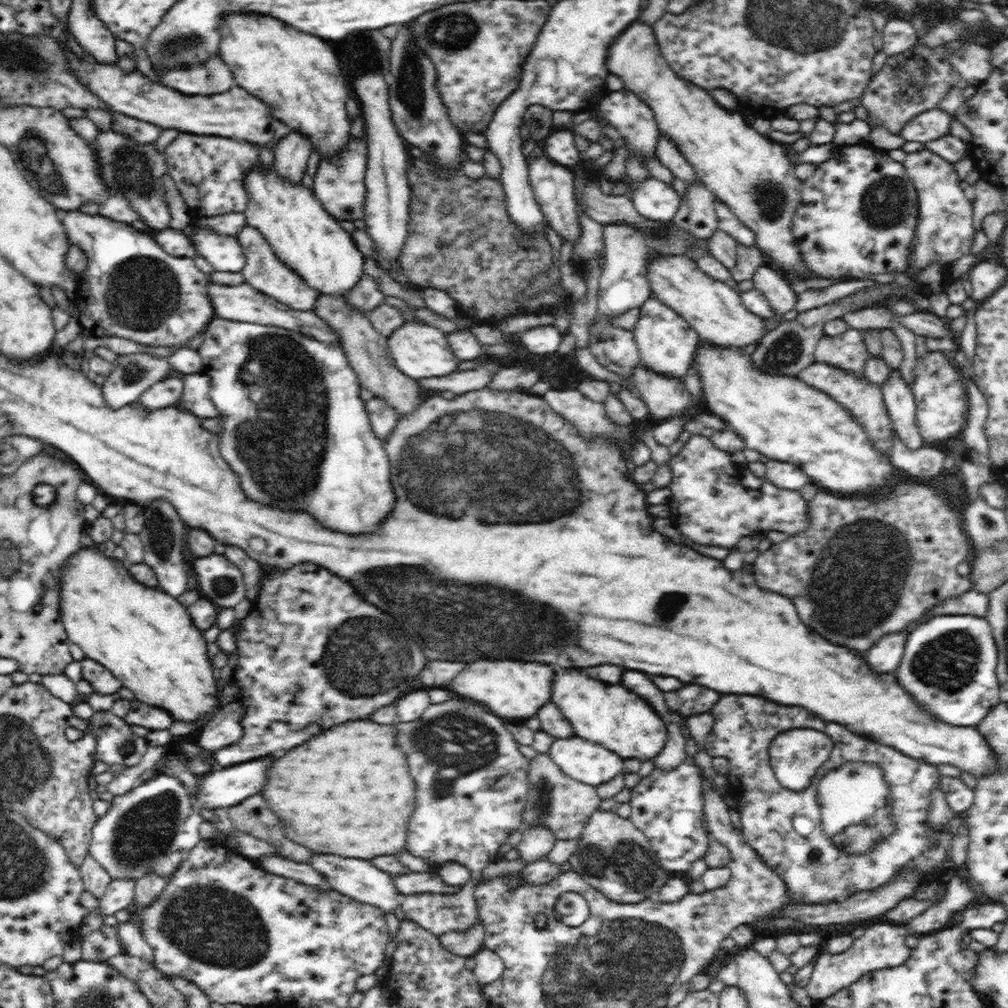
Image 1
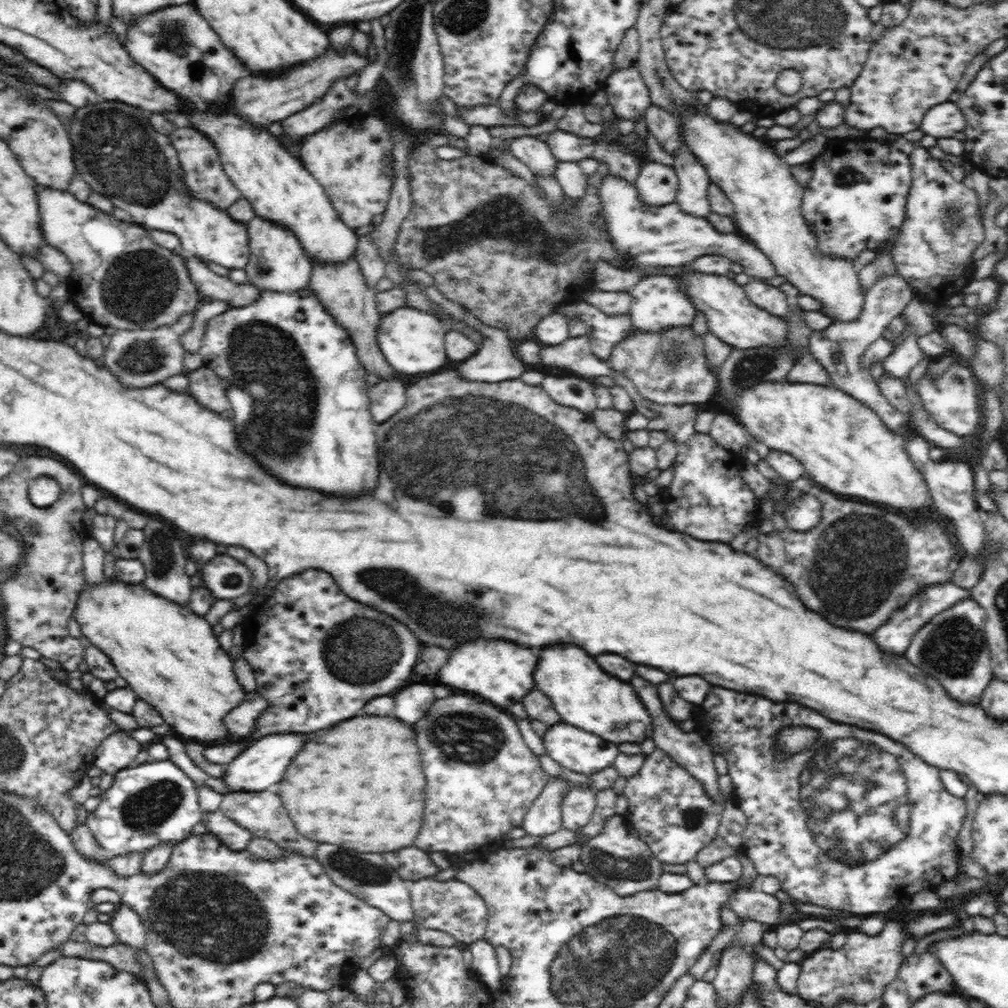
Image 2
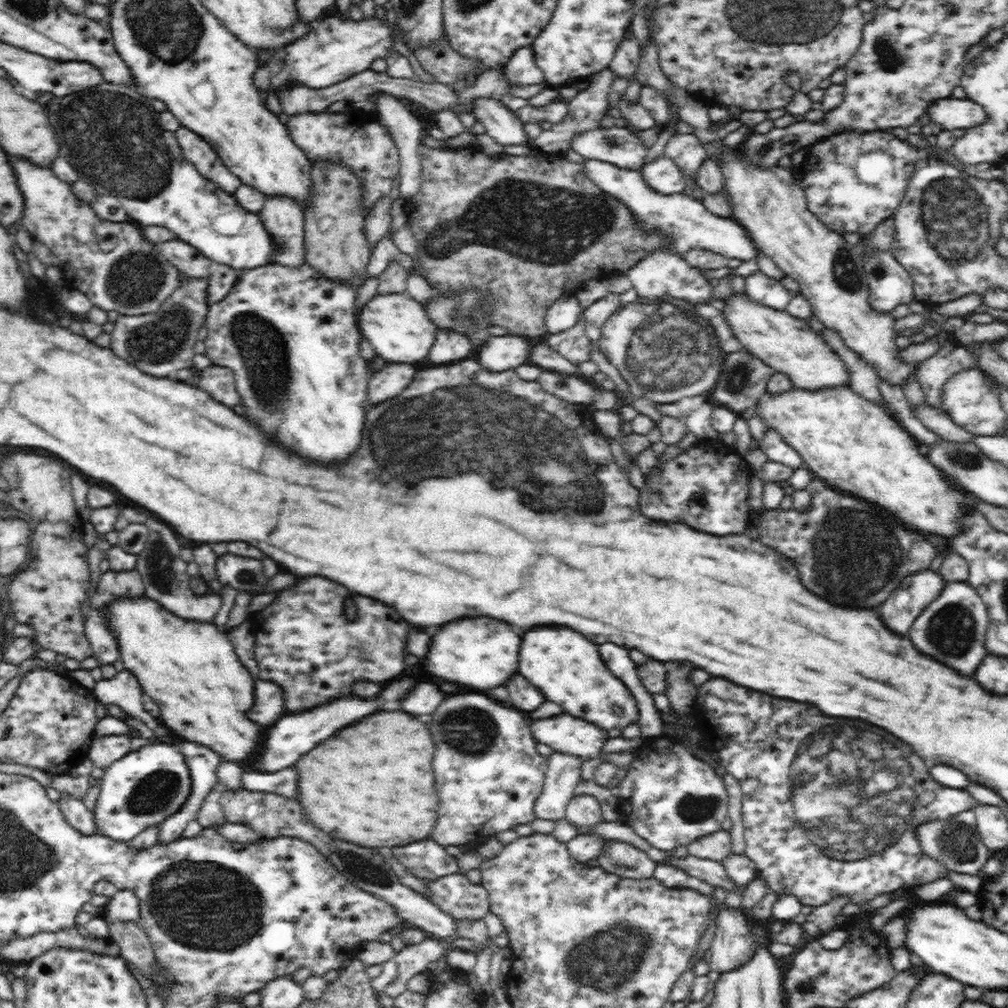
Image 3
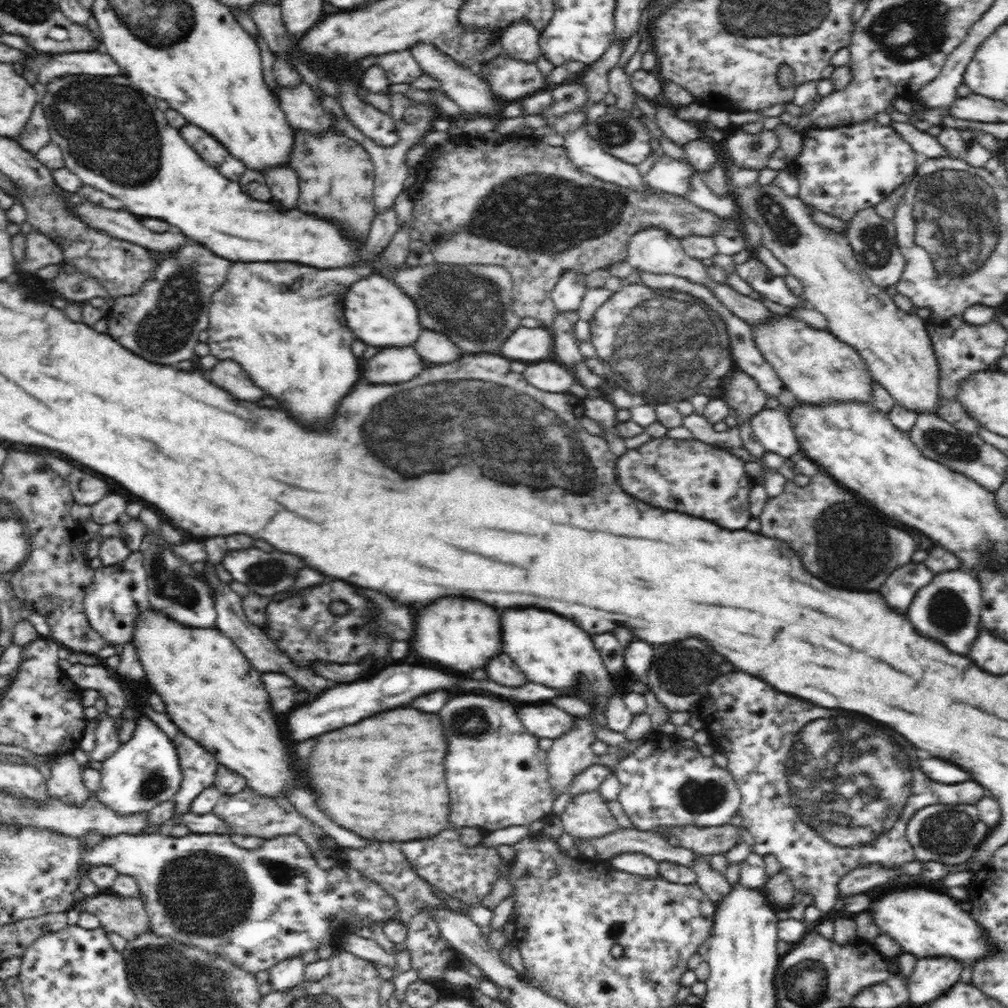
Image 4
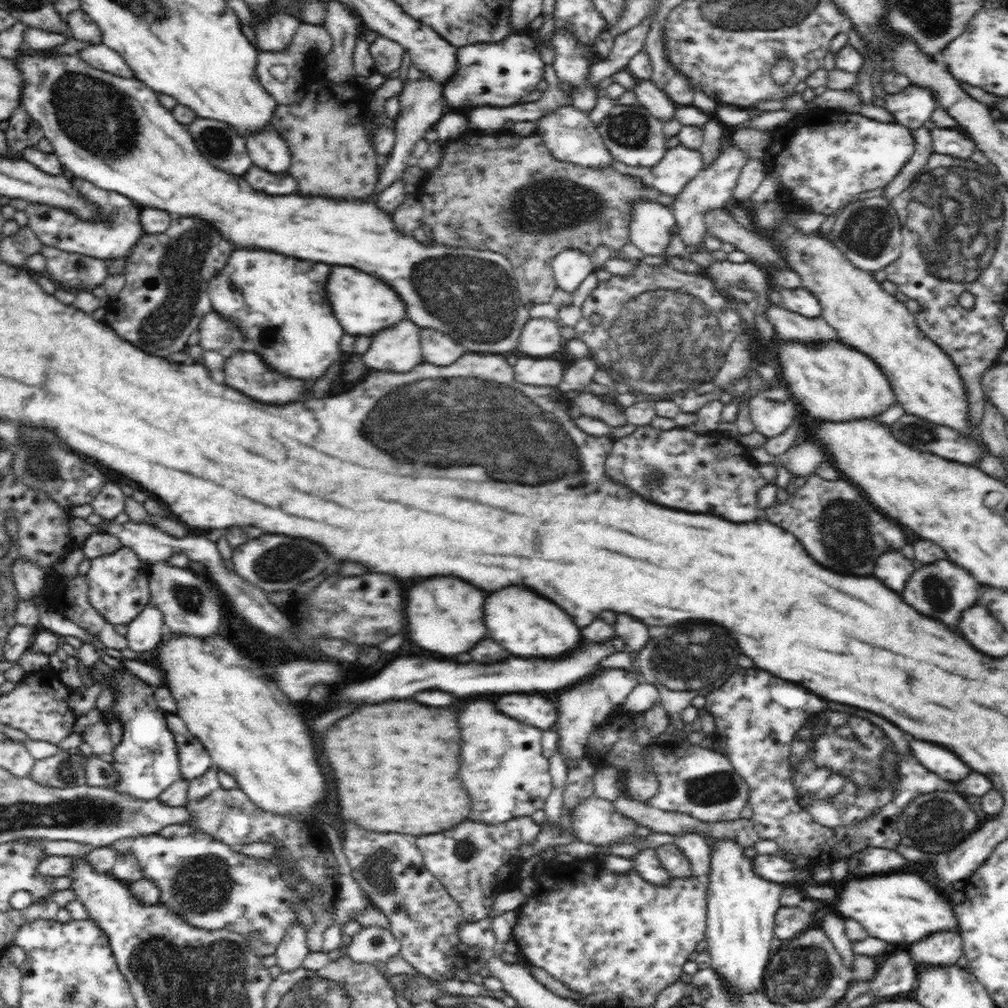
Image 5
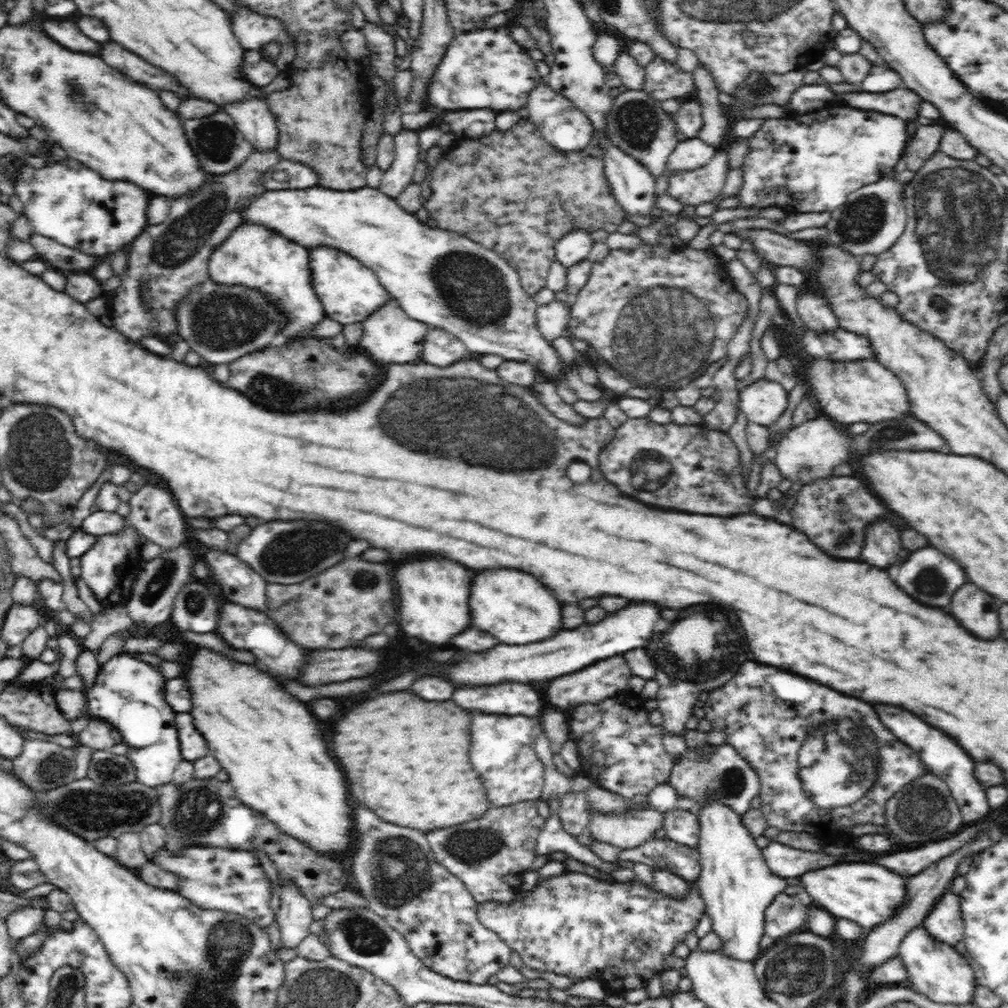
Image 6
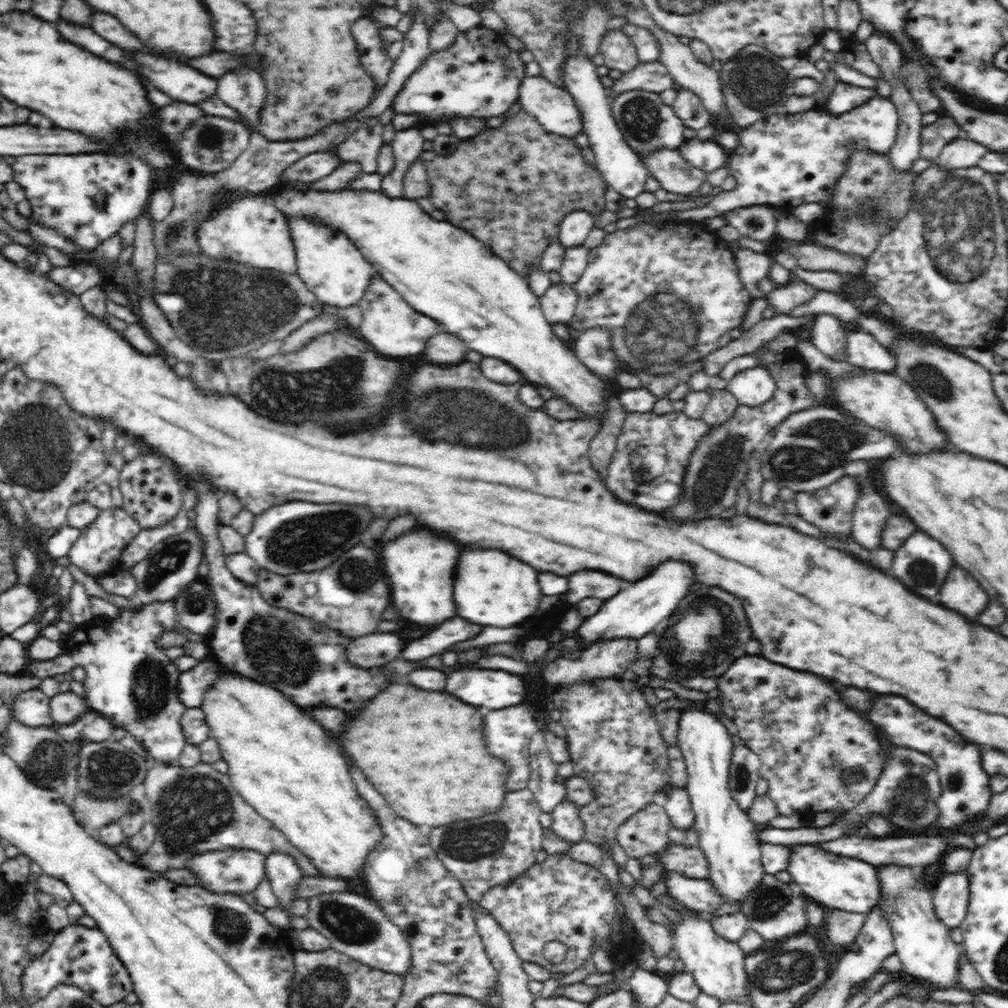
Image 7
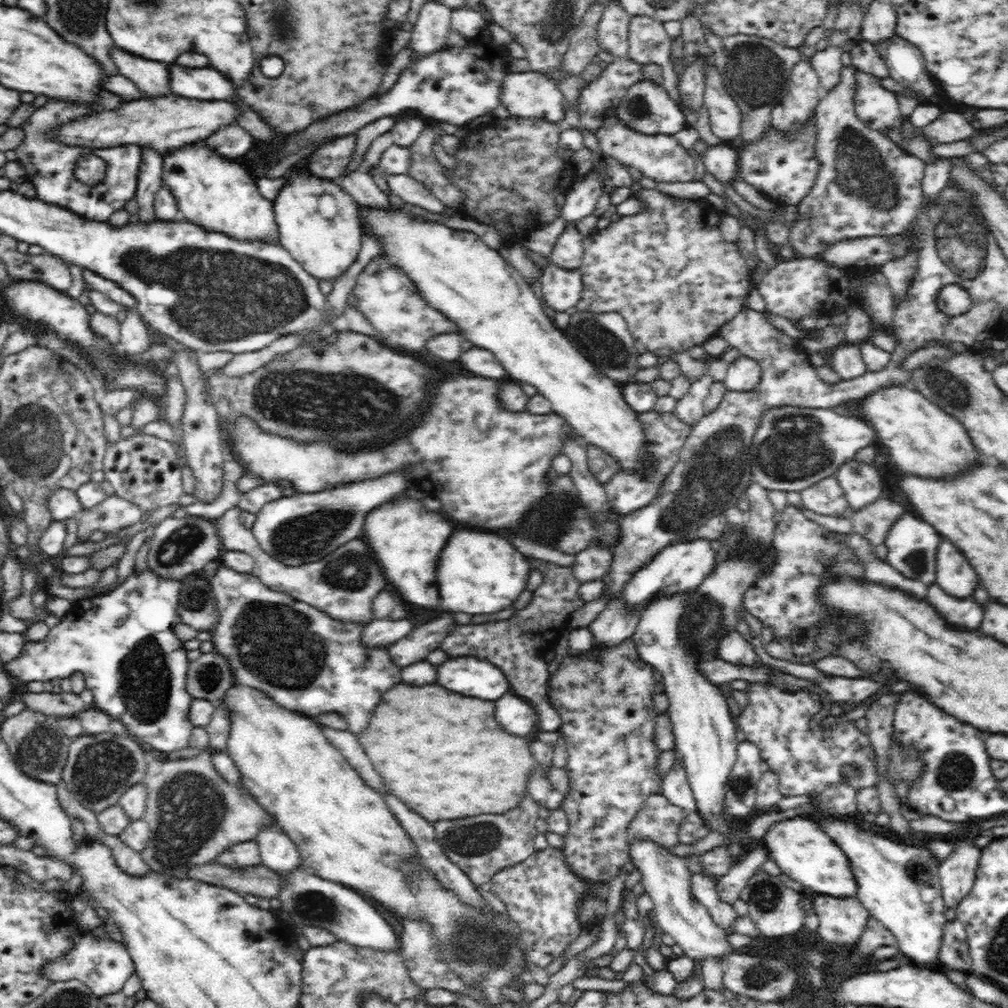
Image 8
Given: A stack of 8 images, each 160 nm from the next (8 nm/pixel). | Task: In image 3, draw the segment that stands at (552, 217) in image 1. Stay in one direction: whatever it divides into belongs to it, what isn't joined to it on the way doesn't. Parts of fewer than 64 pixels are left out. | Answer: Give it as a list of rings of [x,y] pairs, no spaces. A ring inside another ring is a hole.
[[[483,95],[472,96],[472,114],[476,120],[482,122],[485,132],[491,136],[495,142],[506,146],[528,147],[528,134],[524,131],[524,123],[509,108],[503,105],[501,100],[486,98]]]

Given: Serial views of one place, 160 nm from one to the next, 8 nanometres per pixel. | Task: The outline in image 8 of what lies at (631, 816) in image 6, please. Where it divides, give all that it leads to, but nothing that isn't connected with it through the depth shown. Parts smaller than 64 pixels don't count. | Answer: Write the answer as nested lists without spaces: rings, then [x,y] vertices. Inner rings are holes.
[[[662,792],[652,793],[631,820],[627,831],[628,841],[640,838],[640,841],[654,841],[656,845],[666,848],[677,846],[682,818],[683,808],[672,804]]]

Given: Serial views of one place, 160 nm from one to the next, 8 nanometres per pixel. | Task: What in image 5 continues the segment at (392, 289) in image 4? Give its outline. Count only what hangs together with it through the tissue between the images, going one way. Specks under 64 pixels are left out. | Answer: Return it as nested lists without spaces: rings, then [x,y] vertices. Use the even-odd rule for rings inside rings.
[[[330,264],[328,280],[325,281],[325,298],[332,307],[333,315],[338,319],[344,332],[350,335],[371,336],[396,324],[398,320],[406,320],[406,307],[400,295],[392,290],[384,281],[348,265]]]

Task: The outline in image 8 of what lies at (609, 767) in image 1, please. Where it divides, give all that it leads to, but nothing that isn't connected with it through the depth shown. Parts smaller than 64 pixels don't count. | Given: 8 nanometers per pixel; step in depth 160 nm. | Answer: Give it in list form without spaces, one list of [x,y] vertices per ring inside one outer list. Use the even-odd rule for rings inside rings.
[[[462,656],[438,666],[438,684],[464,696],[498,700],[511,691],[506,675],[491,662]]]

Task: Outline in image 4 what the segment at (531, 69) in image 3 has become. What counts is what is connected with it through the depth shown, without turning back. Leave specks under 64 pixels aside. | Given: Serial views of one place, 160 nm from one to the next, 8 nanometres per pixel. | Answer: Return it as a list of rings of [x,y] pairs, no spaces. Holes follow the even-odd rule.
[[[514,20],[504,28],[501,40],[504,52],[510,52],[516,60],[531,60],[536,62],[536,58],[541,53],[539,47],[540,32],[534,24],[527,20]]]

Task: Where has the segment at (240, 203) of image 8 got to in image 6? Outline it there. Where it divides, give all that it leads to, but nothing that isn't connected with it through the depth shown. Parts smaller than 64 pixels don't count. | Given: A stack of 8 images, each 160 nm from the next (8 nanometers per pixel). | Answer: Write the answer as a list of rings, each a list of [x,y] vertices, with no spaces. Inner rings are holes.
[[[242,221],[232,234],[212,250],[208,260],[210,278],[216,284],[248,284],[251,288],[258,288],[271,302],[276,302],[282,309],[283,316],[287,316],[287,324],[283,328],[279,340],[285,338],[311,338],[306,328],[318,324],[327,316],[322,306],[310,276],[308,266],[308,250],[280,236],[275,229],[267,228],[264,224],[252,224]]]

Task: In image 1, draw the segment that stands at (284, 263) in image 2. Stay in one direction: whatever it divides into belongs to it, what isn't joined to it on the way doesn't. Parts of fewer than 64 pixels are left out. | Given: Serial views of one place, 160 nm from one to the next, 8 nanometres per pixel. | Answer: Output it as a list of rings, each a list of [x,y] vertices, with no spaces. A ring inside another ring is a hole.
[[[246,225],[238,234],[237,239],[241,244],[246,257],[246,264],[242,270],[245,282],[253,286],[266,296],[272,297],[274,300],[289,306],[292,310],[312,310],[316,304],[317,292],[295,269],[288,268],[279,255],[268,244],[268,241],[261,235],[261,232],[253,226]]]

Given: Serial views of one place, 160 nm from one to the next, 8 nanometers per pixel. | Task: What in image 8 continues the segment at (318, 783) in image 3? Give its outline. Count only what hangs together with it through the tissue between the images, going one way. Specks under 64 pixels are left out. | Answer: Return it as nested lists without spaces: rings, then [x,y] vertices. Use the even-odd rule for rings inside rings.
[[[398,684],[388,690],[384,700],[372,714],[372,724],[358,736],[360,744],[368,752],[376,772],[382,776],[386,788],[398,796],[408,808],[426,820],[456,820],[464,816],[478,816],[484,812],[502,814],[511,811],[522,802],[526,792],[526,780],[540,771],[552,786],[563,795],[568,793],[569,782],[565,769],[553,765],[543,769],[530,754],[530,738],[522,740],[500,730],[494,720],[494,702],[476,700],[448,692],[442,686],[406,686]]]

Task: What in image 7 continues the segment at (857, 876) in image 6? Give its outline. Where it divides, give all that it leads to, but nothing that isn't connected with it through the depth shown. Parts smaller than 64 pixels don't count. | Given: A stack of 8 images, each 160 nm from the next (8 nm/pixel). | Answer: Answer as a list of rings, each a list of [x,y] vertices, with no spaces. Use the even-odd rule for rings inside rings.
[[[822,845],[790,846],[788,873],[792,880],[800,886],[803,896],[808,896],[826,909],[860,913],[867,915],[881,896],[881,888],[877,884],[877,868],[851,857],[828,853]]]

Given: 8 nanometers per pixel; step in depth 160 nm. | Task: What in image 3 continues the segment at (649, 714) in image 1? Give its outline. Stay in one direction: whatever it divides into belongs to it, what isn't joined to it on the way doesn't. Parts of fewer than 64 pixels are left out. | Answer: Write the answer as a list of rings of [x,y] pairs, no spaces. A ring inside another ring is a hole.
[[[540,626],[524,634],[520,672],[538,690],[544,690],[542,694],[545,700],[556,702],[564,713],[587,720],[602,730],[623,729],[639,720],[636,697],[632,696],[622,681],[606,670],[598,648],[570,628]]]

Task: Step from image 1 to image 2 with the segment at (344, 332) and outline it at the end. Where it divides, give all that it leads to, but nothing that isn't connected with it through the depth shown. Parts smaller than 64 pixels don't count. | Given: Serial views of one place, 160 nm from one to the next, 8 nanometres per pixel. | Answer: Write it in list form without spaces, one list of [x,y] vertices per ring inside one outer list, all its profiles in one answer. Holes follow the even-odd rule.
[[[348,256],[348,260],[342,260],[338,264],[315,259],[311,263],[309,288],[322,301],[327,312],[330,312],[331,316],[334,316],[334,319],[350,332],[352,343],[356,346],[356,353],[359,354],[360,365],[368,370],[368,374],[378,375],[382,380],[401,377],[385,360],[376,342],[376,328],[380,324],[381,316],[376,304],[377,290],[367,283],[367,277],[363,275],[359,261],[355,256]]]

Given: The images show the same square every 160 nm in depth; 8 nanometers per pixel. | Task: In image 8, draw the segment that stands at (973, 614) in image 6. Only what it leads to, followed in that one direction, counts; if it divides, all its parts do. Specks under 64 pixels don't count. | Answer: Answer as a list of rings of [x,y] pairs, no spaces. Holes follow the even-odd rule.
[[[948,540],[940,544],[936,564],[936,582],[948,596],[970,598],[974,594],[978,576],[968,560],[954,548],[954,544],[950,544]]]

